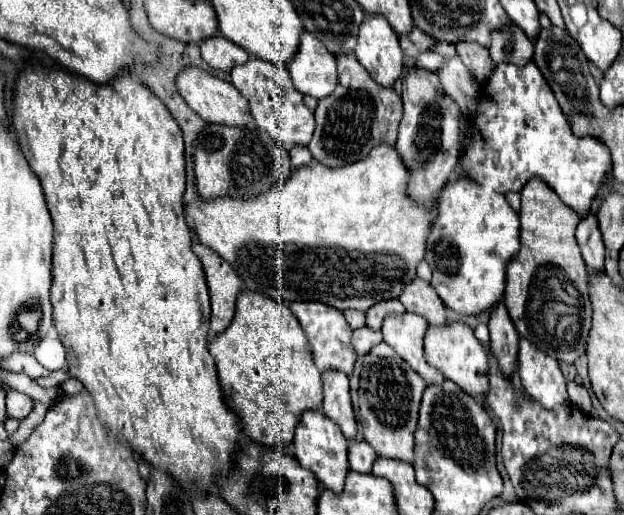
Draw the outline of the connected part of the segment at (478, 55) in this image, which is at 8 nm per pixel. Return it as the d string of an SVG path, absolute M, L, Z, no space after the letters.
M457 43L457 55L465 63L465 67L477 77L479 83L485 83L495 69L495 63L489 57L489 51L477 43Z

